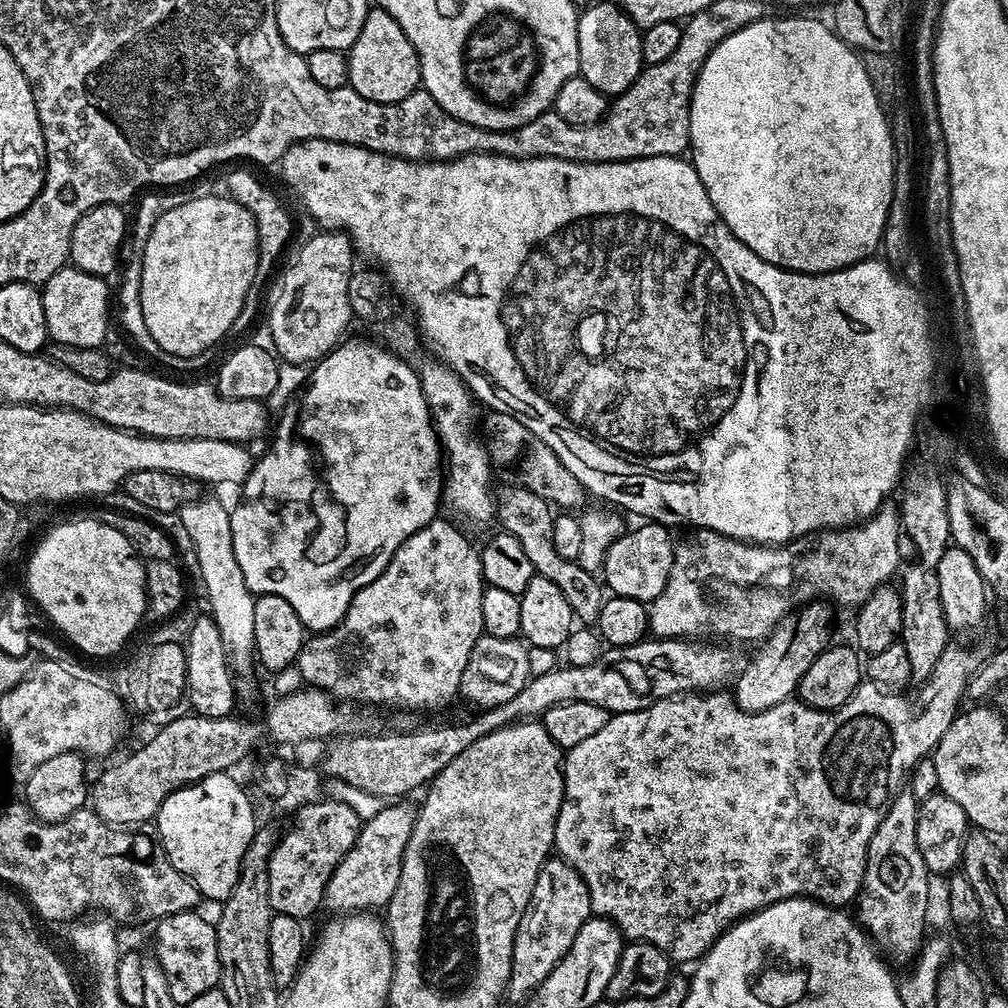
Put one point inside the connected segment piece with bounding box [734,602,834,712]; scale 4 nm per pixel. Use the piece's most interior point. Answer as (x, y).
(773, 675)

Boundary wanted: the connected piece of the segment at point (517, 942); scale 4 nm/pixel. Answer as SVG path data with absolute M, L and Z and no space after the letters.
M559 858L545 860L538 874L538 882L534 882L530 902L518 922L512 951L512 973L506 993L509 1001L512 999L523 1002L540 987L550 970L554 970L554 966L562 962L578 930L582 930L582 926L592 915L588 887L578 870Z

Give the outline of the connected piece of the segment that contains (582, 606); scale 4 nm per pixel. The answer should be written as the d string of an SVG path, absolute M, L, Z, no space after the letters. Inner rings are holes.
M527 486L519 487L508 488L504 493L502 491L499 493L496 501L498 524L500 520L499 527L514 538L518 538L518 542L522 542L522 551L525 552L526 558L530 558L533 573L537 576L550 578L550 582L554 582L554 586L558 586L558 590L562 590L566 602L570 602L573 617L581 625L595 625L606 599L606 592L601 581L597 577L596 581L583 568L583 563L567 560L562 558L562 554L558 554L558 550L554 546L553 505L538 494L534 494Z

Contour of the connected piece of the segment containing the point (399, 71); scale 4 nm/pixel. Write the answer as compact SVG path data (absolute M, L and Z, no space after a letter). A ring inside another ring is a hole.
M369 7L366 22L362 22L362 30L358 34L354 46L348 49L346 55L348 57L348 84L355 92L362 94L362 98L370 98L370 102L379 104L402 102L402 98L406 98L411 92L415 92L421 87L418 54L414 50L410 38L406 38L402 26L398 26L398 22L394 18L390 18L390 14L386 14L384 8Z

